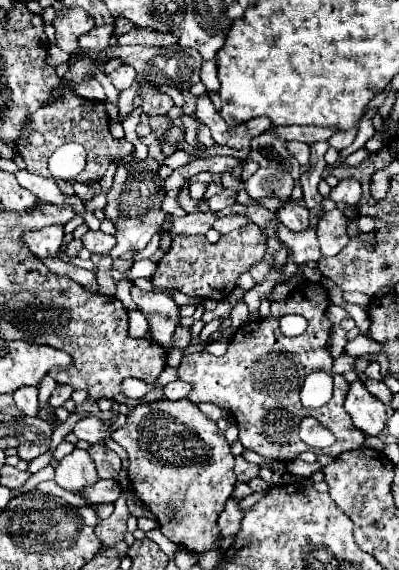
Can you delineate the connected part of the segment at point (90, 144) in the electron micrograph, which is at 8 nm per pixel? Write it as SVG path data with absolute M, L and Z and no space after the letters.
M70 92L58 100L54 100L52 104L48 104L46 108L40 108L38 112L34 112L34 120L30 120L30 128L26 128L26 136L30 132L42 132L46 142L44 146L36 148L32 144L28 144L28 140L22 140L22 156L26 162L26 170L40 174L42 178L50 178L48 172L48 158L54 154L54 150L66 142L78 142L86 148L88 152L88 160L86 160L86 168L80 172L78 182L82 184L90 184L94 180L102 180L108 166L114 160L120 160L124 156L130 156L134 152L134 146L130 142L124 140L116 140L110 134L110 118L106 116L104 104L96 102L96 100L84 100L80 98L76 92Z

